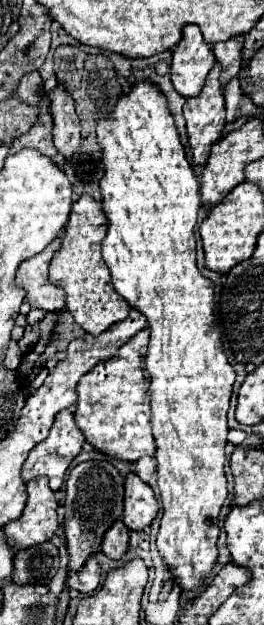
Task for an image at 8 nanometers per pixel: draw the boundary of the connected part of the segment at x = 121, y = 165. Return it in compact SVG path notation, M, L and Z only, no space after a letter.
M142 82L142 84L136 84L130 94L122 96L118 100L118 104L114 106L112 110L112 120L108 118L102 118L98 120L98 126L96 126L96 132L98 132L98 144L102 146L104 150L104 178L100 182L100 190L102 190L102 206L104 206L104 214L110 222L108 226L108 234L102 242L102 258L104 262L108 264L110 268L110 274L112 274L112 284L116 288L116 292L132 306L136 308L138 312L142 312L148 320L148 328L150 328L150 344L148 344L148 354L146 354L146 364L144 368L148 370L150 374L150 410L152 410L152 434L154 434L154 440L156 440L156 460L158 460L158 488L160 488L160 498L162 498L162 508L164 508L164 514L162 514L162 522L160 522L160 532L158 532L158 540L156 540L156 546L158 546L158 552L160 556L164 558L164 562L170 566L172 574L178 578L178 586L182 590L190 590L194 586L198 586L202 582L202 578L214 568L216 564L216 558L218 558L218 548L216 548L216 540L218 540L218 516L220 516L220 508L228 496L228 490L226 490L226 474L224 474L224 462L226 462L226 456L224 456L224 446L226 446L226 434L228 434L228 424L226 424L226 412L228 412L228 406L230 406L230 396L232 396L232 384L234 384L234 378L236 378L236 372L234 368L230 366L228 358L226 358L226 352L222 348L222 334L216 326L216 320L214 320L214 284L212 280L204 278L196 266L196 238L194 238L194 224L196 224L196 218L198 218L198 208L200 208L200 184L194 176L194 170L186 158L186 152L184 152L184 146L180 144L180 136L176 132L176 126L174 126L174 120L168 112L168 106L166 106L166 98L158 92L158 88L150 82Z

